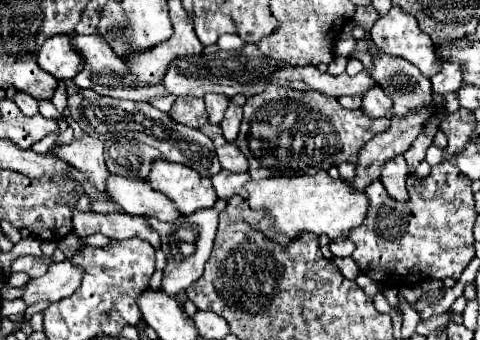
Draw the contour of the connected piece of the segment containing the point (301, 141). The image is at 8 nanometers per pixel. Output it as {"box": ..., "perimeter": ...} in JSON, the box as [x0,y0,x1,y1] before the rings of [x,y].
{"box":[236,85,390,179],"perimeter":[[[268,85],[264,93],[248,97],[244,105],[244,119],[240,125],[240,133],[236,137],[236,145],[240,151],[248,157],[250,163],[250,177],[262,179],[262,177],[290,177],[290,175],[316,175],[318,171],[328,171],[330,165],[340,165],[344,161],[358,163],[360,149],[372,139],[372,135],[378,135],[390,127],[388,119],[372,119],[364,115],[360,109],[344,109],[336,97],[318,93],[318,91],[294,91],[284,87],[272,87]]]}

